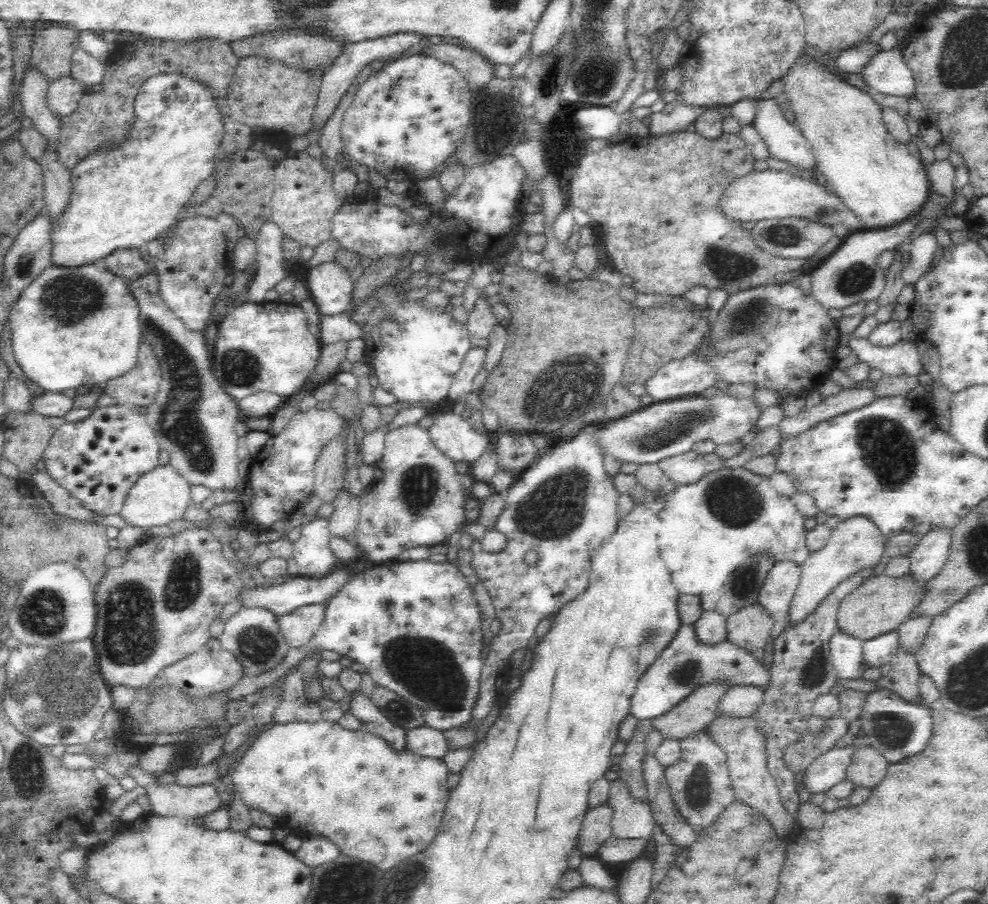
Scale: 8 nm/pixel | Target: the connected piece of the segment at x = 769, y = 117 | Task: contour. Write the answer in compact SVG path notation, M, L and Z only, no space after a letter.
M757 99L753 127L768 145L770 154L798 168L800 175L815 178L817 164L810 143L783 117L783 110L774 99Z

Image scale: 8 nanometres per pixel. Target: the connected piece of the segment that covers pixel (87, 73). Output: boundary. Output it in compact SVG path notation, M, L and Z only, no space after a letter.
M77 40L73 44L73 49L69 76L82 82L86 89L94 84L100 84L105 73L104 64L96 61L86 50L83 50L80 44L77 44Z

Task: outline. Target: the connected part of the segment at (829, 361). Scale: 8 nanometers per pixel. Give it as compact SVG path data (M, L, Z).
M797 281L776 284L775 282L760 287L753 287L744 291L738 291L732 293L728 298L726 305L718 312L718 316L716 322L710 326L710 338L711 344L709 344L708 350L705 353L705 357L700 357L700 355L694 353L688 354L688 356L682 359L676 359L666 364L663 364L652 376L649 376L645 380L645 389L646 395L650 396L654 402L664 402L666 400L672 400L674 398L684 398L686 396L698 396L698 394L702 393L709 387L715 385L716 380L718 378L720 380L726 380L730 384L736 383L754 383L758 390L762 388L768 388L768 390L775 390L780 393L780 397L782 399L788 399L790 397L801 397L806 395L808 392L816 389L817 386L822 382L829 378L829 372L831 369L835 368L835 364L837 363L836 359L836 349L841 344L841 338L838 336L839 326L837 321L832 319L828 313L826 313L827 309L824 309L822 305L816 303L814 301L814 297L812 294L806 295L802 290L800 290Z

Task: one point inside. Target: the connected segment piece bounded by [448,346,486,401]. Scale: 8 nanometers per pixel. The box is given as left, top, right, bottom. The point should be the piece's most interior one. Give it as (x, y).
(475, 357)

